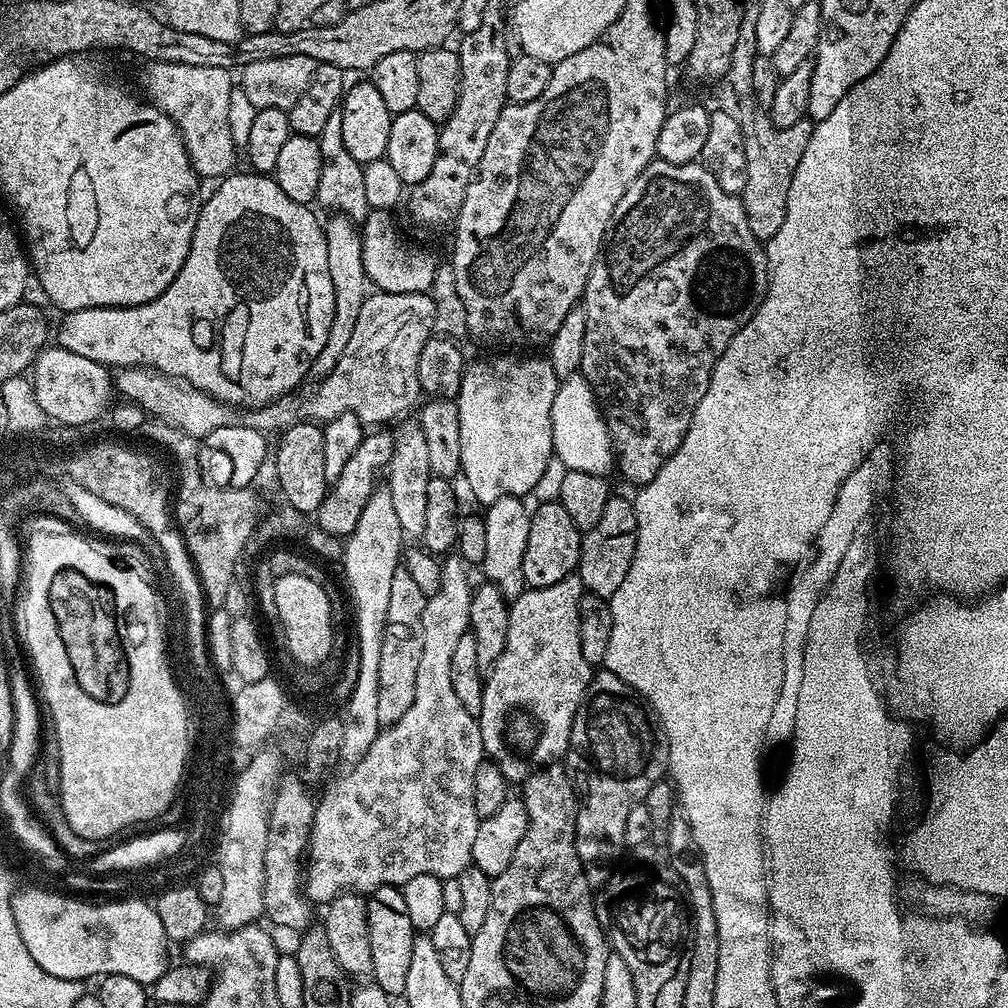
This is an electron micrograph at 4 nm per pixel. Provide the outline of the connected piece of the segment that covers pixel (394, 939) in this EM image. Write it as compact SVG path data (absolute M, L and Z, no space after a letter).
M383 884L372 889L367 897L368 925L370 926L371 979L375 987L393 998L403 997L406 990L406 974L410 971L410 954L414 954L414 942L418 935L406 914L406 898L399 887Z

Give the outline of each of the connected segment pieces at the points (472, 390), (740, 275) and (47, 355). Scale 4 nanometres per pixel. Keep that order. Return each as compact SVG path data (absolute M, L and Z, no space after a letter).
M492 354L489 360L476 360L464 369L462 386L457 394L455 402L458 406L458 438L461 442L462 456L460 458L460 470L462 480L468 483L472 496L481 506L487 506L498 502L498 498L507 496L527 497L538 486L538 478L546 471L546 466L554 459L552 450L552 407L554 406L554 394L560 388L561 377L556 375L554 366L547 358L540 354Z
M656 158L652 163L646 166L646 170L642 170L642 174L638 174L638 178L634 178L634 182L630 182L630 186L626 190L626 194L622 194L622 202L618 202L618 206L614 206L614 214L608 223L608 234L604 237L604 247L601 248L598 258L592 263L590 270L590 278L586 282L586 290L582 297L582 307L586 314L586 338L582 346L582 362L580 363L579 375L586 378L586 382L592 387L592 392L596 396L596 403L600 405L601 412L604 413L604 421L608 427L608 433L612 439L612 450L614 453L614 468L618 473L621 472L630 483L635 486L651 485L654 474L658 474L658 470L662 470L662 466L667 462L673 454L678 450L678 446L682 446L682 438L686 438L686 430L690 430L690 422L694 418L694 410L698 406L698 402L702 402L702 394L706 394L706 386L710 386L710 378L714 366L718 362L718 358L722 358L722 354L726 350L726 346L730 346L730 342L734 338L734 334L740 329L742 321L751 316L754 311L754 299L752 295L763 294L768 290L768 259L764 256L764 248L761 241L754 238L754 234L750 230L750 224L746 222L746 210L744 202L740 196L732 196L726 190L722 190L722 186L718 186L718 182L714 182L714 176L710 174L710 170L704 168L703 163L693 162L690 164L671 164L665 160Z
M48 346L37 352L30 369L30 379L38 398L38 406L42 406L45 417L49 421L57 420L60 426L67 426L69 429L94 423L114 404L113 373L105 365L90 358L82 358L82 354L74 354L59 346Z

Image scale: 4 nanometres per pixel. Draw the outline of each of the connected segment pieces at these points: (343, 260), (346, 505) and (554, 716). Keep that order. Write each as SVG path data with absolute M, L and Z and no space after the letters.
M332 214L323 221L326 238L326 266L330 266L330 282L334 282L334 322L330 322L330 334L326 334L326 346L314 358L310 373L313 381L319 382L328 377L330 370L338 366L338 358L342 358L342 350L354 335L354 326L358 323L358 314L362 310L362 302L370 295L370 276L364 273L364 246L356 230L357 221L349 216Z
M384 430L373 432L376 432L373 436L372 433L365 435L358 450L354 450L354 458L350 458L350 462L346 462L342 474L338 474L338 478L329 487L328 493L324 495L322 506L314 514L315 523L319 525L319 528L334 536L347 538L354 530L354 526L358 526L358 517L362 515L362 506L366 506L373 488L377 487L376 475L379 472L381 475L387 469L392 457L393 437L389 433L387 436L384 433L387 431Z
M573 574L554 582L554 586L528 588L511 601L506 646L487 673L478 717L484 755L496 764L509 785L523 785L533 772L559 761L568 751L572 723L594 675L593 665L583 658L584 648L579 640L579 602L584 596L584 583Z

